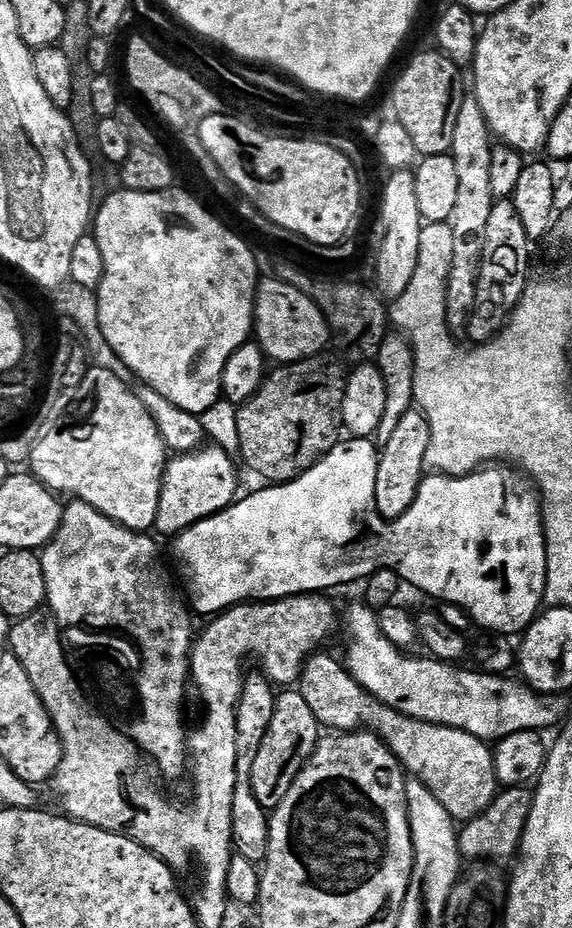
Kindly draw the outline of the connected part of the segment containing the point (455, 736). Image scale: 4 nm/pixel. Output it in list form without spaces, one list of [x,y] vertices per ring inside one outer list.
[[[313,651],[305,659],[302,665],[304,673],[301,671],[298,676],[298,691],[302,694],[302,698],[306,698],[310,710],[314,710],[314,718],[321,726],[333,733],[357,730],[375,732],[388,745],[388,749],[395,754],[405,773],[411,779],[420,780],[426,786],[426,790],[430,790],[430,794],[434,794],[434,798],[438,798],[438,802],[442,802],[442,806],[446,806],[452,819],[457,822],[473,820],[478,814],[482,814],[482,810],[486,810],[486,806],[490,806],[490,802],[494,802],[498,785],[492,757],[493,749],[485,741],[474,738],[474,734],[466,734],[466,730],[454,730],[450,726],[438,726],[430,722],[415,720],[378,702],[378,698],[371,696],[349,674],[347,667],[341,661],[339,664],[330,653],[320,651]]]

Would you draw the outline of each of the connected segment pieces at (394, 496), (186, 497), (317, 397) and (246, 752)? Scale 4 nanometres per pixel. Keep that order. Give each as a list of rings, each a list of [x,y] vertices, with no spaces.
[[[411,410],[404,413],[401,422],[391,435],[390,442],[379,449],[380,461],[374,465],[376,474],[376,509],[384,520],[397,520],[410,510],[414,498],[420,489],[420,482],[426,471],[426,450],[431,442],[430,422],[420,410]]]
[[[204,446],[195,452],[173,455],[164,470],[155,531],[167,538],[175,538],[190,526],[229,508],[238,496],[235,463],[237,461],[231,455],[217,446]]]
[[[324,359],[273,367],[258,394],[239,405],[237,422],[241,448],[238,456],[264,479],[261,481],[287,484],[289,480],[297,480],[341,443],[340,411],[349,373],[339,359]]]
[[[245,675],[242,698],[236,707],[236,741],[238,742],[238,780],[234,786],[234,812],[232,814],[232,846],[235,855],[246,858],[254,865],[263,865],[270,842],[269,809],[260,805],[256,797],[257,785],[254,783],[252,767],[254,758],[258,758],[258,746],[270,730],[270,718],[274,718],[277,689],[267,675]]]

